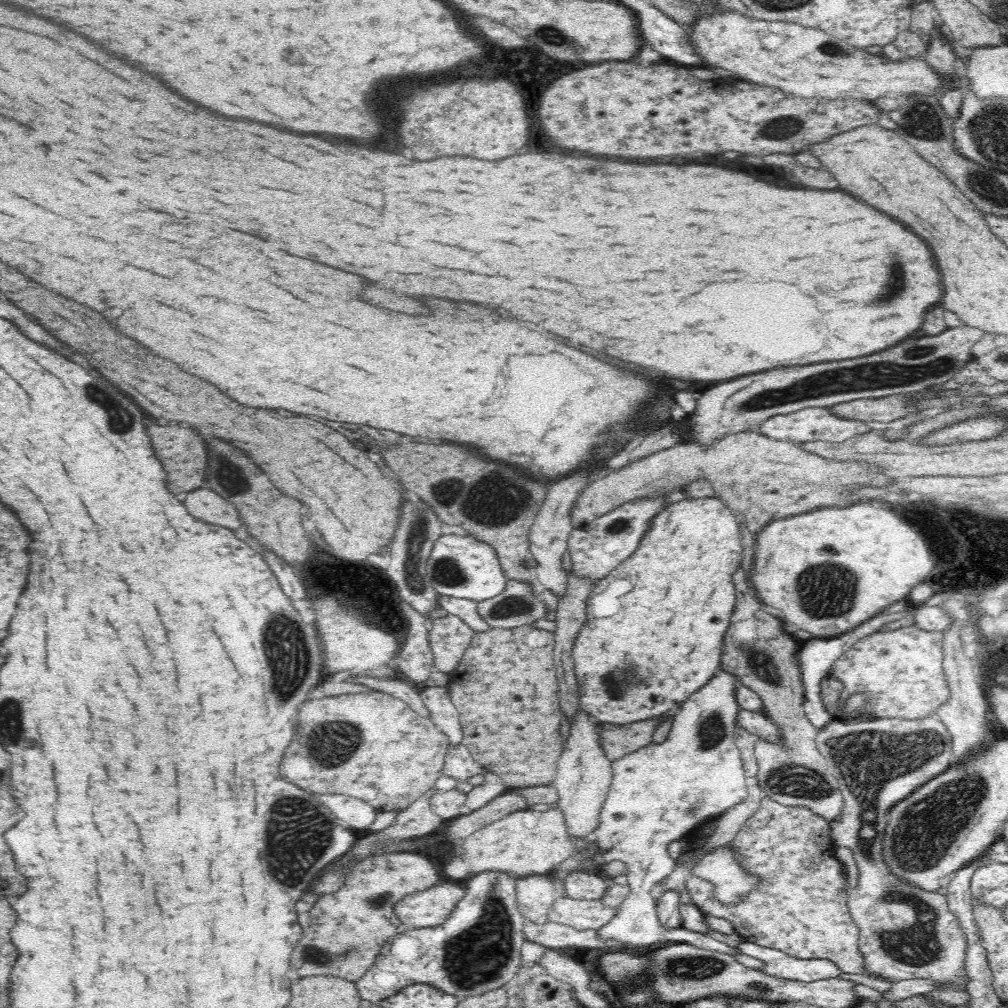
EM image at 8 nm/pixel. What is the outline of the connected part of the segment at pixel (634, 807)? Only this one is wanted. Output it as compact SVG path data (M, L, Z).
M719 668L719 672L717 675L712 676L704 686L699 687L694 694L691 694L690 697L687 698L686 702L681 704L681 707L672 714L672 728L668 738L660 744L652 744L637 750L636 752L627 754L618 760L613 761L613 777L611 780L611 785L609 786L608 796L606 798L606 802L604 802L604 808L602 808L602 812L600 812L600 826L596 828L596 832L592 835L592 840L596 843L596 848L598 848L598 852L600 856L602 856L602 860L605 862L610 861L620 861L624 863L627 869L627 883L630 886L631 890L627 898L619 905L619 911L617 915L611 920L610 924L606 924L604 928L600 928L600 937L602 939L614 939L618 942L625 942L626 944L639 944L640 946L656 946L658 942L664 942L664 940L672 940L672 942L680 942L686 944L693 944L701 949L713 950L716 952L724 953L727 955L736 954L734 949L728 947L728 945L714 940L708 935L700 934L698 932L691 932L690 930L682 928L678 928L678 930L673 930L672 932L665 932L663 927L659 924L658 915L656 912L655 904L656 902L650 896L650 890L657 883L666 878L671 872L676 870L678 864L672 859L672 856L668 854L668 845L674 841L680 841L684 839L690 832L694 829L702 826L705 822L709 820L717 819L719 815L726 812L728 808L732 808L732 806L736 806L736 804L740 804L740 802L745 802L745 799L748 796L748 790L746 786L746 776L744 775L744 770L742 769L742 761L740 760L740 751L738 747L736 747L736 727L737 727L737 712L741 710L740 705L737 703L735 699L737 693L737 686L740 685L739 678L724 670L723 668Z

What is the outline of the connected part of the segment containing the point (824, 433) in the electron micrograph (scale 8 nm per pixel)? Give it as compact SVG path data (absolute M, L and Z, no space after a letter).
M812 407L788 416L770 416L764 426L762 426L762 434L770 436L770 438L778 438L778 440L794 440L794 442L812 442L812 440L824 440L824 442L844 442L856 434L866 434L868 430L872 430L870 422L862 422L862 420L846 420L846 418L838 418L832 414L832 410L826 410L831 407Z

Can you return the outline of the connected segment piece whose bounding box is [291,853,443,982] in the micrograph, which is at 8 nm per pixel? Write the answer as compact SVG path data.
M416 853L366 858L352 868L336 892L321 895L309 910L312 924L305 930L300 944L296 945L291 968L299 978L330 975L356 982L376 962L385 943L410 929L397 917L395 904L405 896L442 881L436 866Z

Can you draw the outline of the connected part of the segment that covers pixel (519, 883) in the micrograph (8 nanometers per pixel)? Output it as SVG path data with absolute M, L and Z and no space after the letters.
M530 875L516 879L516 904L525 920L535 924L548 922L548 912L558 898L552 881L545 875Z

